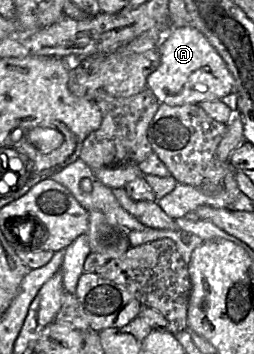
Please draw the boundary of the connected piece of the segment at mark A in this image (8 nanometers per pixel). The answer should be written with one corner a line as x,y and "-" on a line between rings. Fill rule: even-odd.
194,26
173,28
158,44
161,57
159,67
147,78
147,87
158,101
169,106
199,105
204,101
217,101
230,93
237,94
236,82
226,63
207,38

